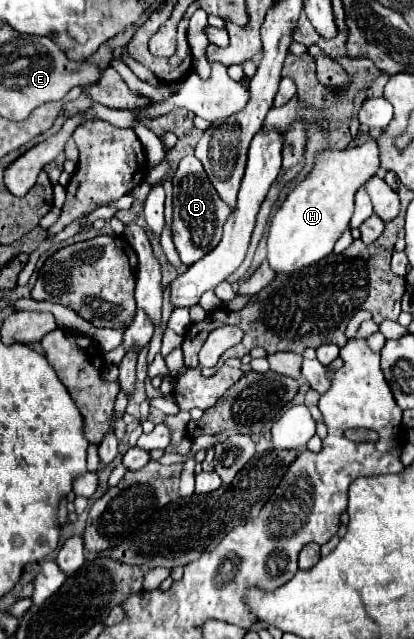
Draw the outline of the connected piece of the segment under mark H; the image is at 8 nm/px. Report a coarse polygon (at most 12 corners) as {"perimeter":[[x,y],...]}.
{"perimeter":[[372,139],[322,149],[270,223],[268,261],[330,255],[356,191],[380,169]]}

